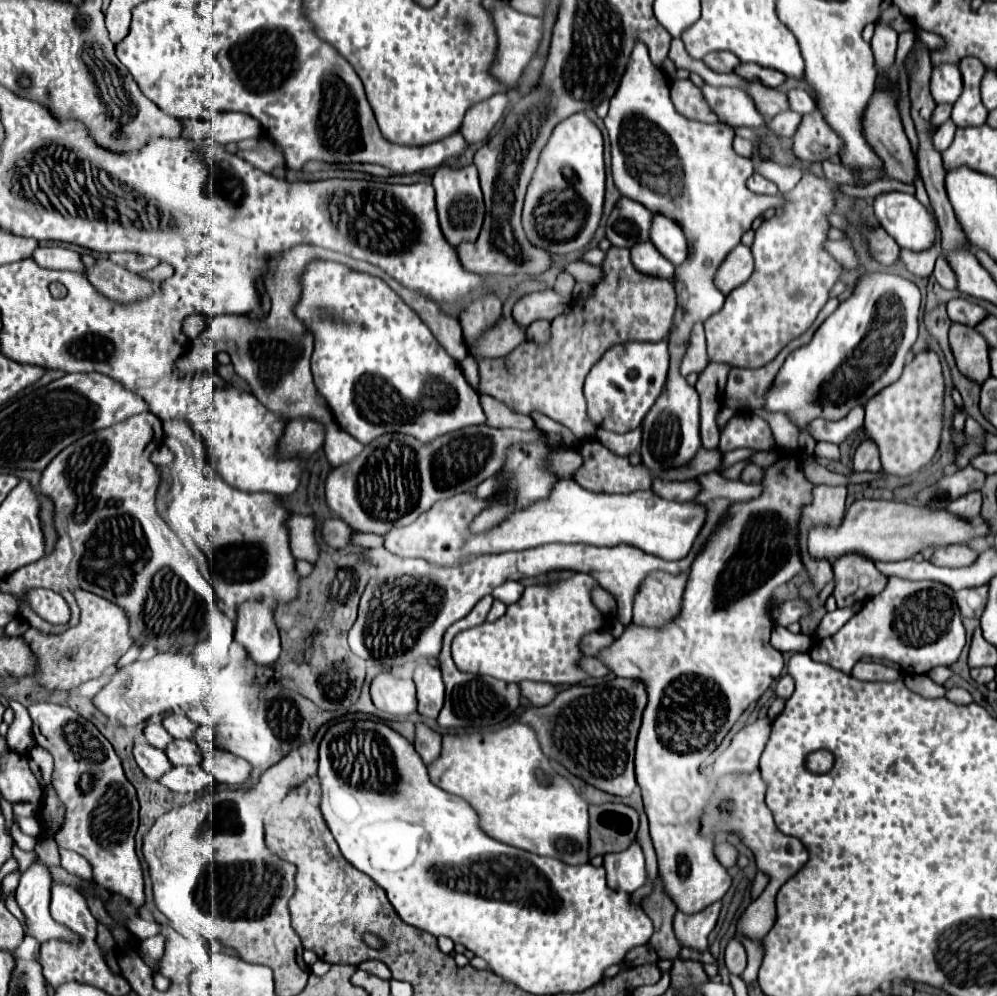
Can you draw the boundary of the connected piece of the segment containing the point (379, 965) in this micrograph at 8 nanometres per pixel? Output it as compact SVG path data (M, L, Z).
M365 961L359 965L359 969L375 975L375 977L381 977L381 979L391 979L391 971L387 969L387 965L383 961Z

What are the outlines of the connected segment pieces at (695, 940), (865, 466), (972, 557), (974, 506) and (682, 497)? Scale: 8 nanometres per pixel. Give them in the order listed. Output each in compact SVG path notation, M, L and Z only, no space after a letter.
M713 903L701 913L695 915L685 915L677 913L675 915L675 937L679 939L681 947L689 947L695 951L707 951L707 937L713 931L717 923L717 915L721 911L721 903Z
M867 435L861 441L861 445L855 449L855 471L881 471L881 461L879 461L879 449L875 441Z
M947 545L947 547L935 549L931 563L935 563L937 567L955 567L957 569L957 567L973 565L977 557L979 557L979 551L967 545Z
M971 491L971 493L951 501L947 511L955 513L959 517L965 517L965 519L977 519L979 511L981 511L981 493L979 491Z
M653 479L653 493L667 499L667 501L693 501L699 493L697 481L663 481Z

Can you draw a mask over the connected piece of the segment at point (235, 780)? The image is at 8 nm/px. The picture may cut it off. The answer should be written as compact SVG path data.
M217 751L217 763L215 767L209 771L219 783L227 783L227 785L239 785L245 783L249 773L251 773L251 765L245 759L239 759L231 753L225 751Z

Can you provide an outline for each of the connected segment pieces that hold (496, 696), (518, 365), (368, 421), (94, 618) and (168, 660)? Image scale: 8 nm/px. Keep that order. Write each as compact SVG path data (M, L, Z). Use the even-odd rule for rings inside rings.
M487 595L483 597L467 617L463 617L461 621L457 621L455 625L451 625L445 635L443 635L443 647L441 647L441 653L439 653L439 669L443 673L443 683L445 683L445 705L439 713L439 725L441 727L465 727L467 731L471 729L481 729L481 727L495 727L499 723L503 723L509 715L515 713L515 709L519 707L519 687L517 683L505 683L505 681L499 681L499 679L493 679L493 677L485 677L485 675L473 675L473 673L463 673L455 667L453 659L451 659L451 639L463 631L463 629L471 629L479 623L485 621L489 609L493 605L493 597Z
M611 247L605 253L605 259L601 263L603 279L591 289L591 295L575 299L569 305L567 313L557 315L551 321L551 337L545 343L533 343L525 341L515 351L511 351L505 357L499 359L477 359L479 363L479 393L491 395L499 401L503 401L507 407L511 407L517 413L529 415L531 411L539 411L567 429L577 439L589 439L597 433L597 425L591 423L587 415L587 403L583 395L583 381L589 373L589 369L599 361L599 357L617 343L627 343L633 333L633 341L663 341L671 329L673 313L675 313L675 289L669 279L651 277L645 273L639 273L629 259L629 249Z
M311 261L305 271L301 273L303 277L299 277L299 283L301 283L301 299L299 303L295 305L295 317L309 327L309 331L313 333L313 339L315 339L315 349L313 349L313 355L311 355L311 371L313 371L313 379L315 379L315 385L319 389L319 393L327 399L329 403L329 409L337 421L337 425L341 429L345 429L349 435L353 435L357 441L361 441L363 445L367 445L369 441L377 439L379 435L383 433L407 433L407 435L413 435L417 437L419 441L427 443L427 441L433 441L435 437L441 437L443 433L451 433L455 429L461 429L461 427L469 427L469 425L481 425L485 423L485 413L481 409L481 403L479 403L479 393L465 381L463 377L463 371L459 367L459 363L449 357L447 353L443 353L443 347L435 341L435 337L429 333L427 325L423 325L423 321L419 321L419 315L415 311L409 309L409 305L403 305L401 297L395 295L385 283L383 279L379 277L373 277L369 273L361 273L361 271L353 271L349 267L345 267L343 263L335 263L335 261Z
M75 589L73 595L81 609L81 621L75 627L59 635L41 633L33 627L23 633L25 643L35 655L35 683L45 689L71 691L85 681L101 677L101 673L113 667L135 643L129 635L129 615L125 609L83 589Z
M157 651L151 659L139 659L131 665L117 669L109 683L93 697L93 705L109 719L121 725L137 725L155 713L181 711L195 699L203 699L203 691L209 685L209 671L197 667L193 655Z

